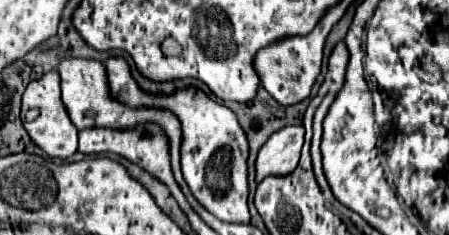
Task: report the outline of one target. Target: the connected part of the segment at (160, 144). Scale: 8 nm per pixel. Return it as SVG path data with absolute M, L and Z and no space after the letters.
M149 121L149 123L141 123L133 129L125 129L125 131L113 131L109 127L93 127L89 131L79 131L79 151L93 155L93 153L117 153L133 163L137 163L141 169L149 171L151 175L155 175L159 181L163 181L169 189L171 189L171 163L169 163L169 139L165 135L165 131L161 129L161 125Z

